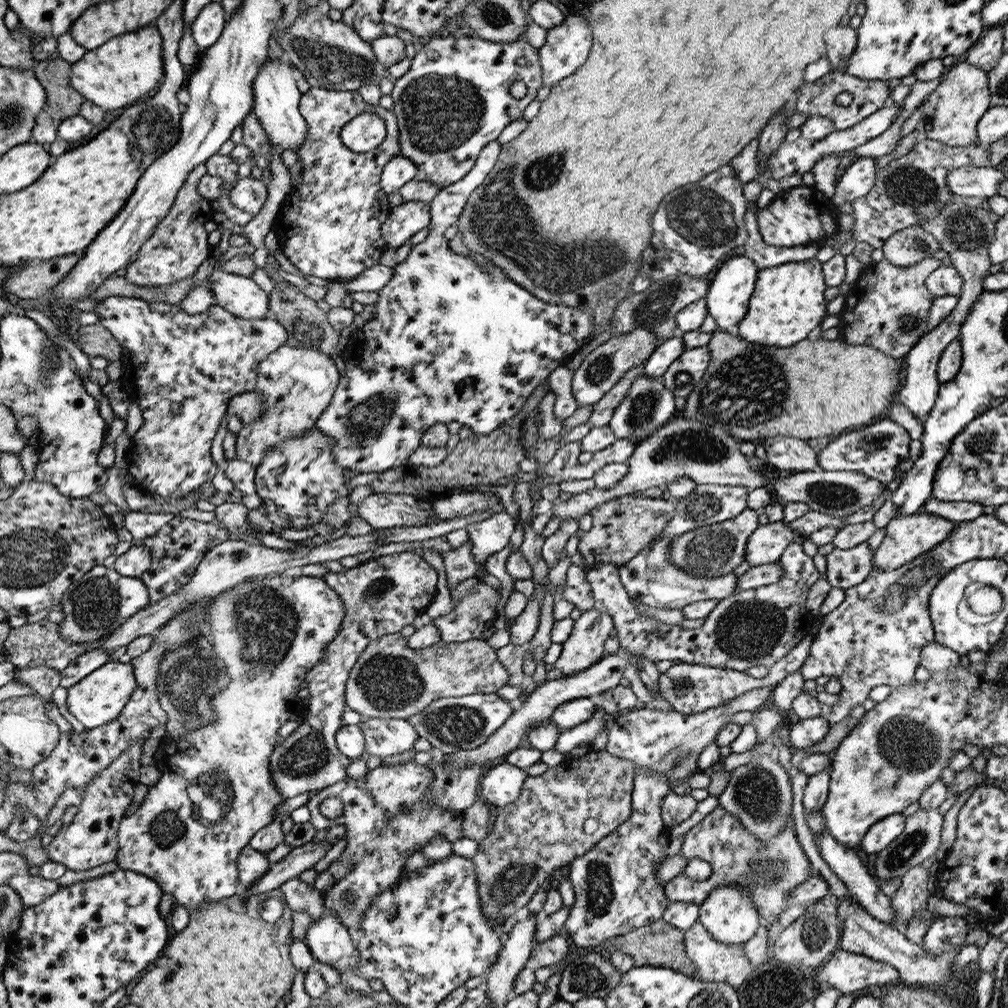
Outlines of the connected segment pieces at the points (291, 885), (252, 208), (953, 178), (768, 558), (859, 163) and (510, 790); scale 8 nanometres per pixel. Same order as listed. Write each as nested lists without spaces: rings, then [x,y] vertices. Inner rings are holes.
[[[299,876],[286,880],[279,889],[284,893],[284,898],[290,908],[294,911],[308,912],[311,923],[316,922],[325,914],[324,895],[320,895],[317,889],[300,881]]]
[[[250,175],[244,179],[240,179],[236,185],[231,188],[229,201],[244,210],[244,212],[249,212],[253,217],[255,217],[264,200],[266,200],[267,189],[266,183],[262,179],[252,179]]]
[[[961,166],[944,175],[947,187],[954,195],[963,198],[976,196],[982,200],[998,195],[998,185],[1004,179],[1002,171],[993,166]]]
[[[784,520],[758,526],[746,544],[746,562],[750,567],[777,562],[784,550],[794,543],[796,533]]]
[[[858,157],[838,176],[835,192],[830,195],[831,201],[837,205],[866,196],[875,183],[877,169],[874,158]]]
[[[506,762],[497,764],[483,774],[479,783],[480,794],[486,798],[490,806],[506,806],[520,796],[526,778],[523,769]]]

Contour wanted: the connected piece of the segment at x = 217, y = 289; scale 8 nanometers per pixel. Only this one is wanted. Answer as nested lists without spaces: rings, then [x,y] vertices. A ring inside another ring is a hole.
[[[214,270],[209,275],[216,304],[248,320],[270,317],[269,295],[248,277]]]

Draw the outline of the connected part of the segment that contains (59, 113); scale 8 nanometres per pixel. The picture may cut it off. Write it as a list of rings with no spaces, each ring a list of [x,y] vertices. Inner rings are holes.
[[[60,58],[41,61],[34,66],[38,81],[46,89],[47,99],[43,110],[57,123],[78,115],[81,104],[86,100],[72,86],[72,71],[72,64]]]

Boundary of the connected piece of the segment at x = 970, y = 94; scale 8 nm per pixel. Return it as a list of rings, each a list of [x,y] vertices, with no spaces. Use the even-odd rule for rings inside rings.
[[[961,58],[947,69],[942,83],[921,105],[922,116],[916,129],[921,132],[923,139],[936,140],[960,148],[980,144],[977,139],[977,124],[991,107],[991,95],[988,74],[976,67]]]

